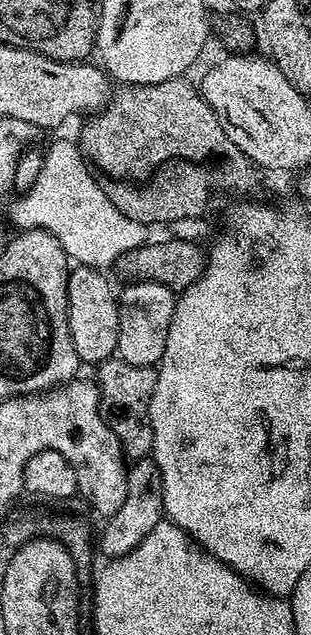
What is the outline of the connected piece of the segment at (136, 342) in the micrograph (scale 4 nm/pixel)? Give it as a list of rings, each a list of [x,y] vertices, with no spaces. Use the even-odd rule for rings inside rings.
[[[130,281],[128,285],[129,287],[119,294],[119,340],[116,357],[122,358],[127,364],[156,367],[167,348],[167,332],[171,332],[171,320],[175,316],[177,298],[174,291],[163,284]]]

